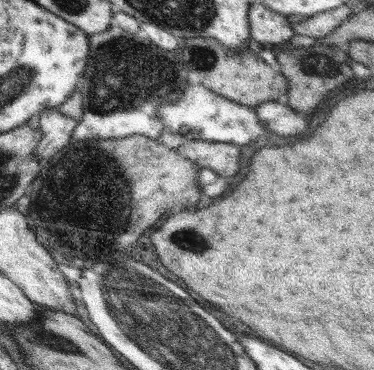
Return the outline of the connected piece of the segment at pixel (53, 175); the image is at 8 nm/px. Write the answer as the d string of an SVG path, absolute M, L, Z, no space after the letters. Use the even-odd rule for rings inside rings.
M140 134L118 139L76 140L61 148L46 164L37 172L30 186L32 202L29 226L37 241L46 250L50 250L49 253L57 262L68 262L70 266L74 262L80 262L74 266L90 266L90 262L94 262L94 256L102 258L102 254L106 254L110 246L132 246L138 236L164 212L172 208L176 208L176 212L182 212L182 208L196 204L200 198L199 166L180 156L175 149L162 145L157 139Z

